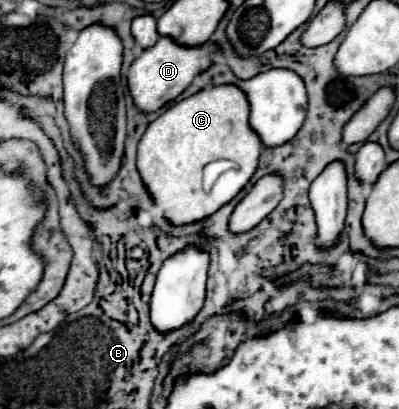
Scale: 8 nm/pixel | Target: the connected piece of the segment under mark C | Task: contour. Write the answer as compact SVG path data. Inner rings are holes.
M222 84L172 104L146 128L138 142L137 169L148 194L170 224L184 226L212 216L254 176L262 142L250 128L248 114L250 106L244 92L234 84ZM220 158L234 160L240 172L230 174L230 184L214 184L210 194L206 194L202 188L202 170L208 162Z

